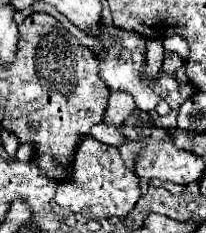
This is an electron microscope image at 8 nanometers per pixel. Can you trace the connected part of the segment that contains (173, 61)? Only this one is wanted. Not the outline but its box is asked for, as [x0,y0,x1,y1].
[162,53,184,71]

